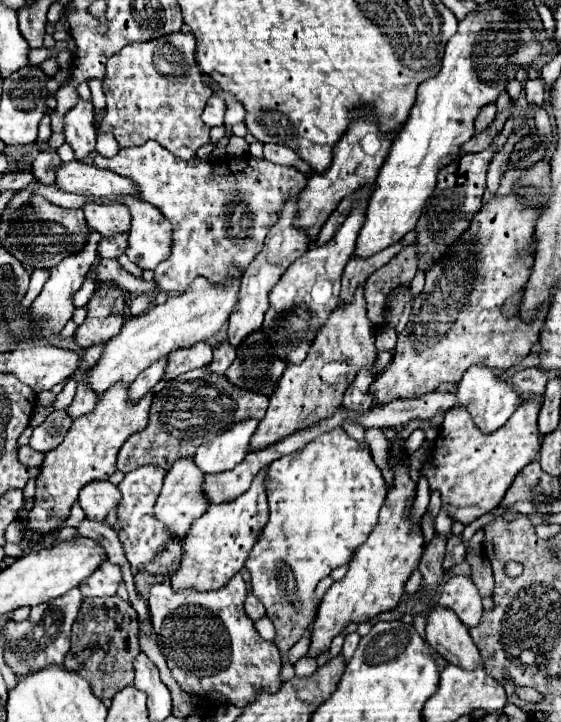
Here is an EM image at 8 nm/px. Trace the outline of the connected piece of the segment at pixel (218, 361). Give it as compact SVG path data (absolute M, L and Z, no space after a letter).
M222 342L222 344L216 346L216 350L214 350L214 360L212 360L212 364L210 364L208 368L210 368L212 372L216 372L216 374L224 374L226 368L234 362L234 358L236 358L234 348L232 348L228 342Z

